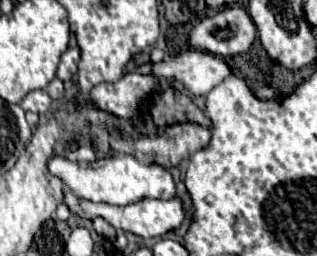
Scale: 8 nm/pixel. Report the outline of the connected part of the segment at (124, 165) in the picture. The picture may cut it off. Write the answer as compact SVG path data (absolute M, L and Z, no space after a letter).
M115 155L111 159L97 159L95 163L71 163L69 159L53 157L49 161L49 171L87 201L131 205L141 199L171 199L175 195L175 179L169 169L159 163L141 163L131 155Z

